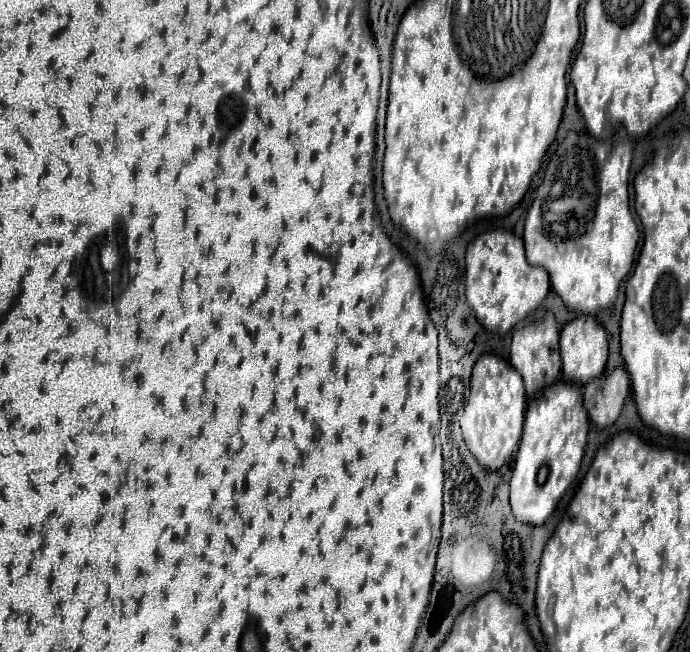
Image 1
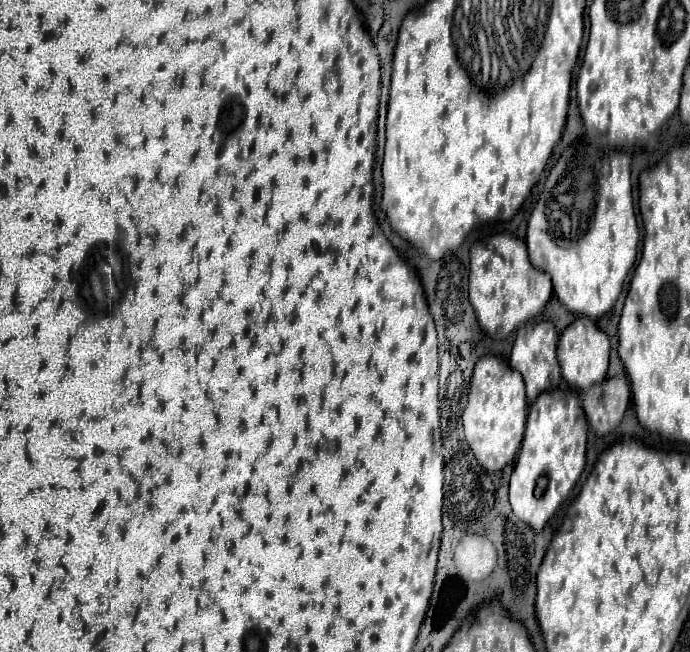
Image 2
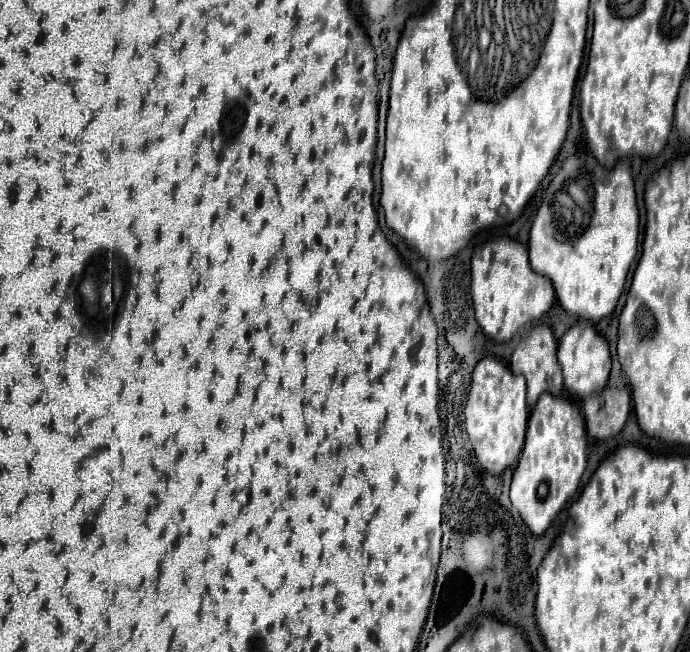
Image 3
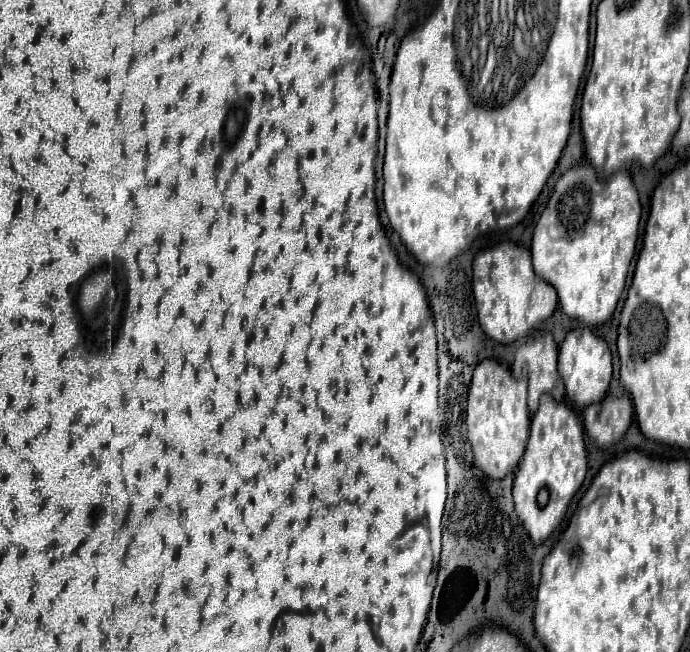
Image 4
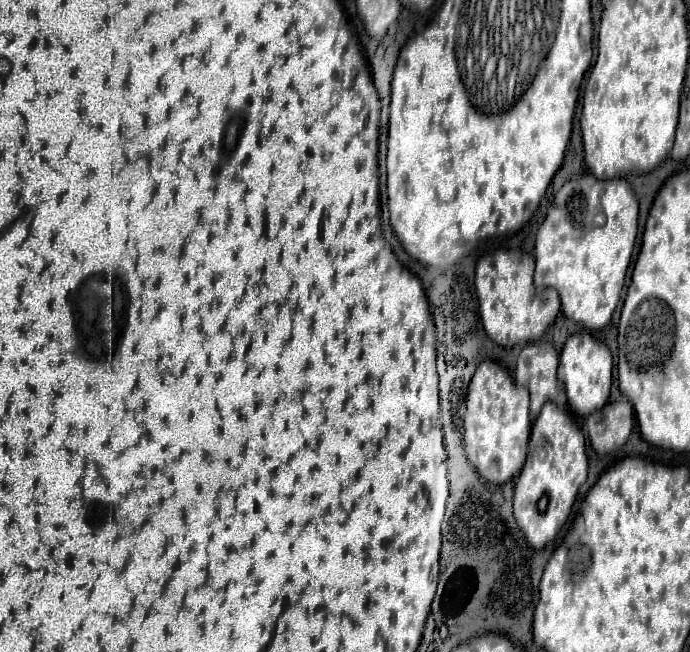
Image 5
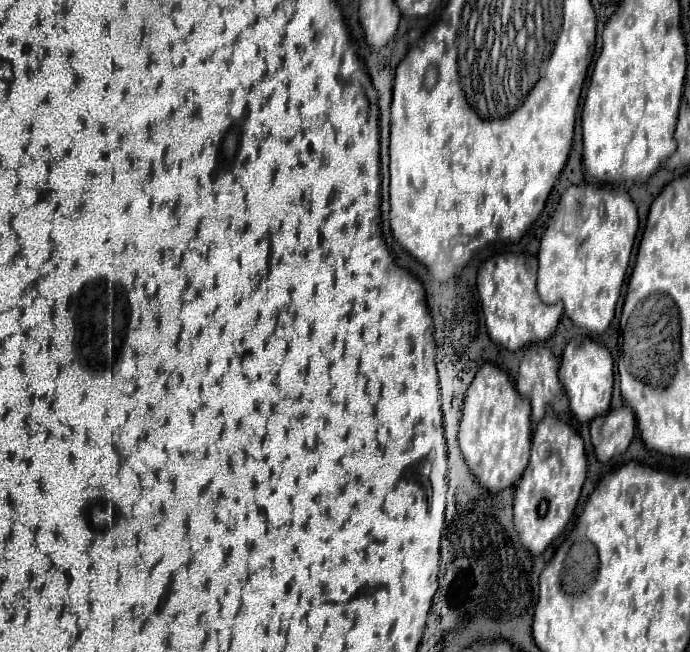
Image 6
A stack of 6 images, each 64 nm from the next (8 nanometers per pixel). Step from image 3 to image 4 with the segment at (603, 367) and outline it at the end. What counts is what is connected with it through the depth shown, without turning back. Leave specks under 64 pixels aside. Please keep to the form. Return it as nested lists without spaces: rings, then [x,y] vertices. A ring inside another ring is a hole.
[[[588,326],[570,330],[558,352],[558,372],[564,380],[570,402],[574,402],[578,408],[600,402],[612,380],[612,354],[608,344],[604,342],[604,338],[594,336]]]

